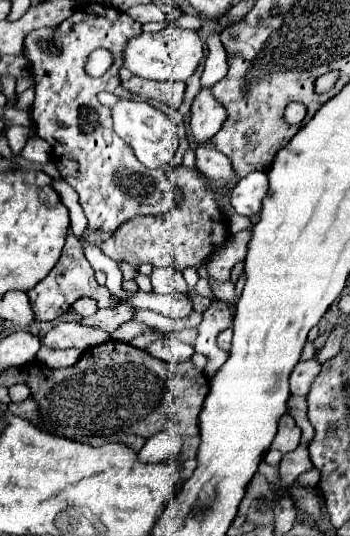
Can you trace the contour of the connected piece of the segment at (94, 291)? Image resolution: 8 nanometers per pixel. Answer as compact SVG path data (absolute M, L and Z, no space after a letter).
M73 231L67 233L67 243L63 247L63 253L61 253L61 259L57 261L57 265L51 269L51 273L37 283L37 287L33 287L29 291L29 299L31 299L31 305L33 305L33 311L37 315L37 321L53 321L57 319L59 315L63 315L69 305L73 305L79 297L93 297L99 307L103 309L113 309L117 307L117 303L113 303L111 299L111 293L107 287L101 287L97 285L95 277L93 277L93 267L89 265L89 261L85 259L85 253L81 249L81 243L79 239L73 235Z

